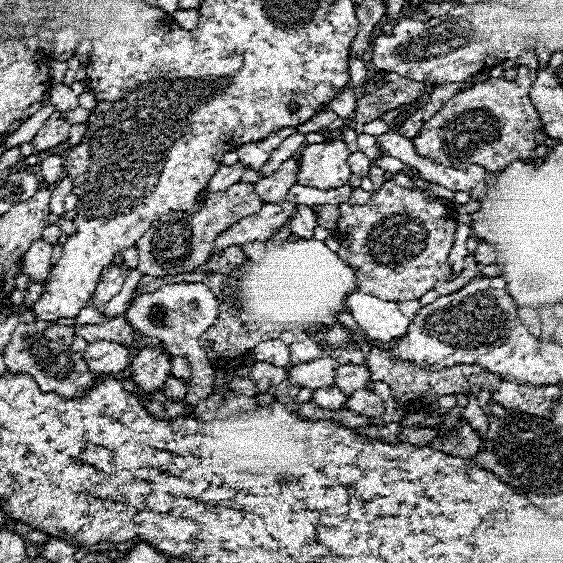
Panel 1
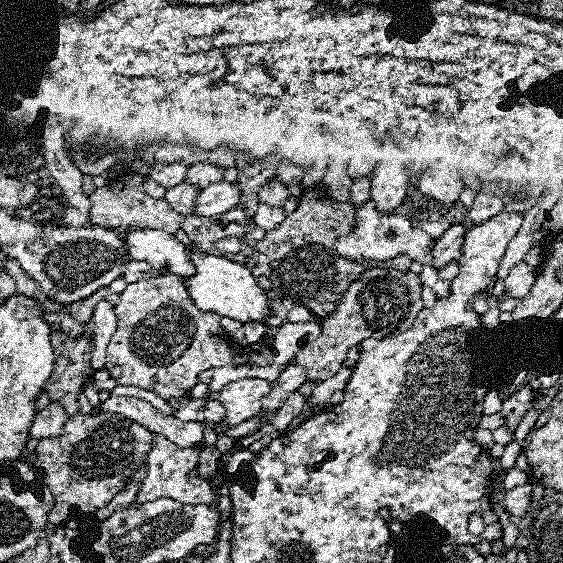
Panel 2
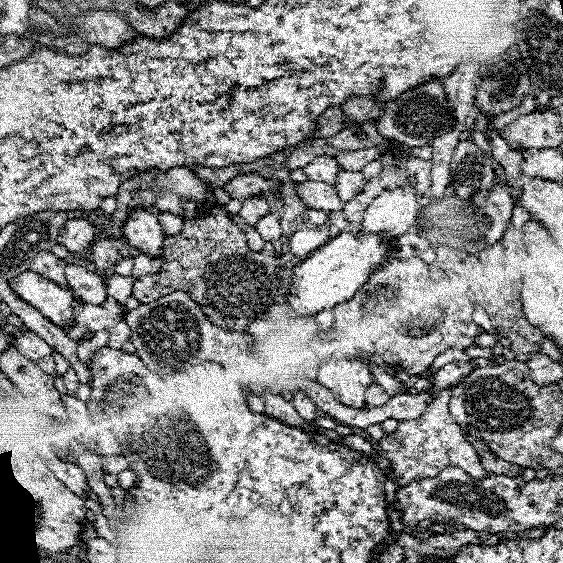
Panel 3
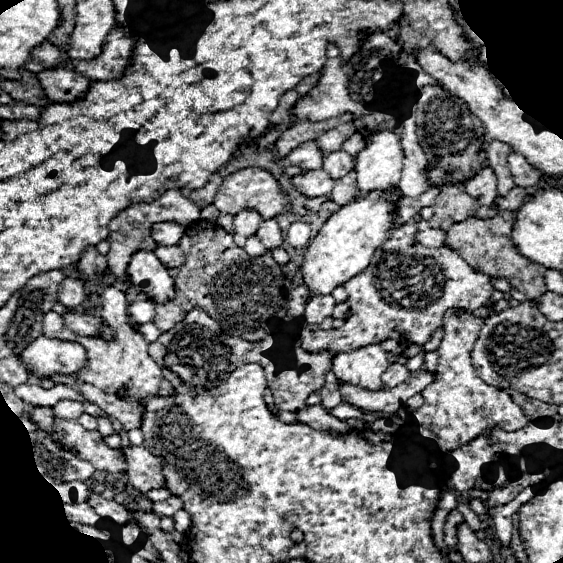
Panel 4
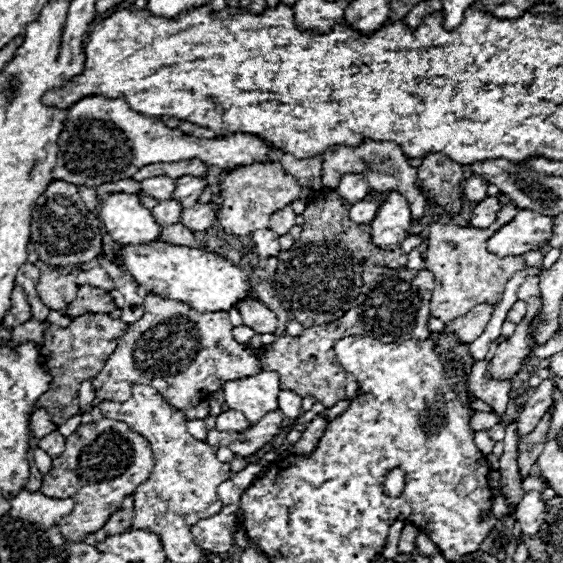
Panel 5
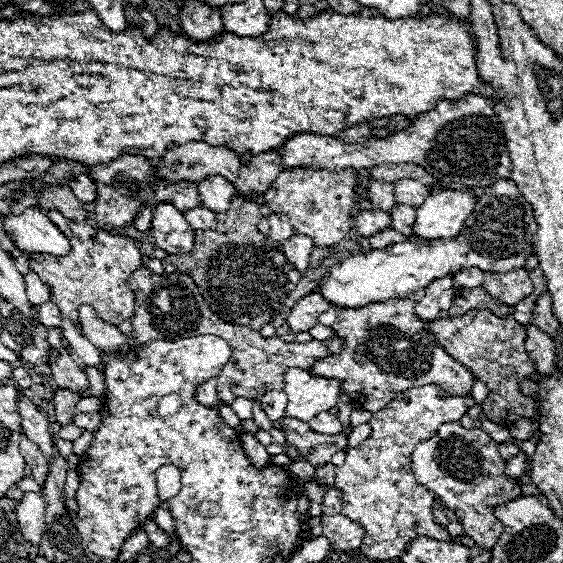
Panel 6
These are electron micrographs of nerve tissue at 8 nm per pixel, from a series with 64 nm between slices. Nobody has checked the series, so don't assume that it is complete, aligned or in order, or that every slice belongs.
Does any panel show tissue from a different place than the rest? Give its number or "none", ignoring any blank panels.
none

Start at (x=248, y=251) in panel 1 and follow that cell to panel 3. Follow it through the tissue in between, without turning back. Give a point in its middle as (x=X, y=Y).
(x=260, y=327)

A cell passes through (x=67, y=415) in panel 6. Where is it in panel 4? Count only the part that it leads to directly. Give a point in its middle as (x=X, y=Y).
(x=145, y=472)

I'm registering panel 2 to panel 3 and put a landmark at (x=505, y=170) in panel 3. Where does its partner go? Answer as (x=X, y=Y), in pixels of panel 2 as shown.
(x=19, y=223)

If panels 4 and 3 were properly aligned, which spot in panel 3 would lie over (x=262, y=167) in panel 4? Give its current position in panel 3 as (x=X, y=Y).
(x=285, y=169)

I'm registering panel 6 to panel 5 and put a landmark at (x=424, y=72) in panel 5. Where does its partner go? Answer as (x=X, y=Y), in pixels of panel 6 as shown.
(x=138, y=72)

